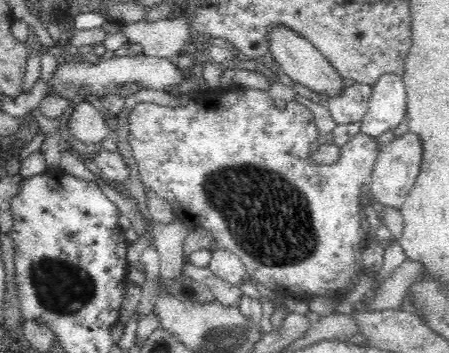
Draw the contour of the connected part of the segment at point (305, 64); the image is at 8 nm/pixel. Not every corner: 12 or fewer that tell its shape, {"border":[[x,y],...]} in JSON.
{"border":[[282,24],[270,55],[295,83],[331,98],[344,77],[312,42]]}

